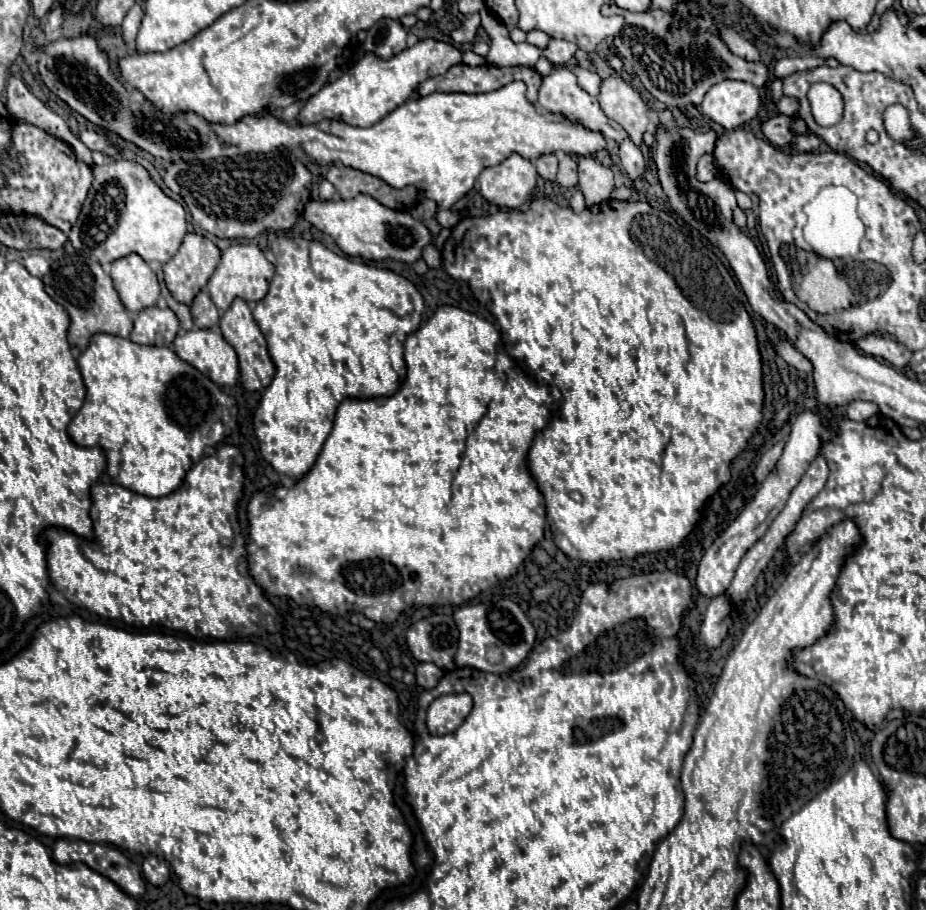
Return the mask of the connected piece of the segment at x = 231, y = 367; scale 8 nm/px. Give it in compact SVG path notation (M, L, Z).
M192 329L174 339L174 353L210 377L218 387L234 387L240 377L236 351L212 329Z

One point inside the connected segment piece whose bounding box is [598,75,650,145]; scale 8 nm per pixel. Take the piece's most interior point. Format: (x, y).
(618, 100)

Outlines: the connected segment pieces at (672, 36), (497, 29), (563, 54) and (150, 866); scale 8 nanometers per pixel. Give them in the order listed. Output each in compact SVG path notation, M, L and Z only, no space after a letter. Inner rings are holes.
M606 5L602 11L624 17L624 27L612 39L608 49L620 55L624 63L634 69L646 91L668 107L688 103L698 107L706 91L724 79L740 79L756 85L758 89L766 87L770 81L770 71L764 63L750 63L732 55L720 37L688 37L688 33L668 33L668 21L672 21L668 13L630 13L616 5Z
M488 9L480 11L482 15L482 27L492 39L490 53L486 61L496 67L534 67L538 57L542 55L542 49L536 49L528 43L512 43L508 37L508 29L488 13Z
M552 39L552 63L554 65L566 65L574 53L578 51L578 45L572 45L564 39Z
M150 855L150 857L144 859L144 863L142 863L142 873L144 873L146 881L152 883L152 885L156 885L156 887L164 885L164 883L168 881L168 877L170 877L168 865L166 865L164 861L160 861L158 857L154 857L154 855Z

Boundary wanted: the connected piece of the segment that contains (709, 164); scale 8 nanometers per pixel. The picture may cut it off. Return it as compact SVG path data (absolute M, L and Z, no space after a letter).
M704 155L696 165L696 179L706 183L706 181L712 181L714 177L718 177L718 171L716 171L716 165L712 161L712 155Z

